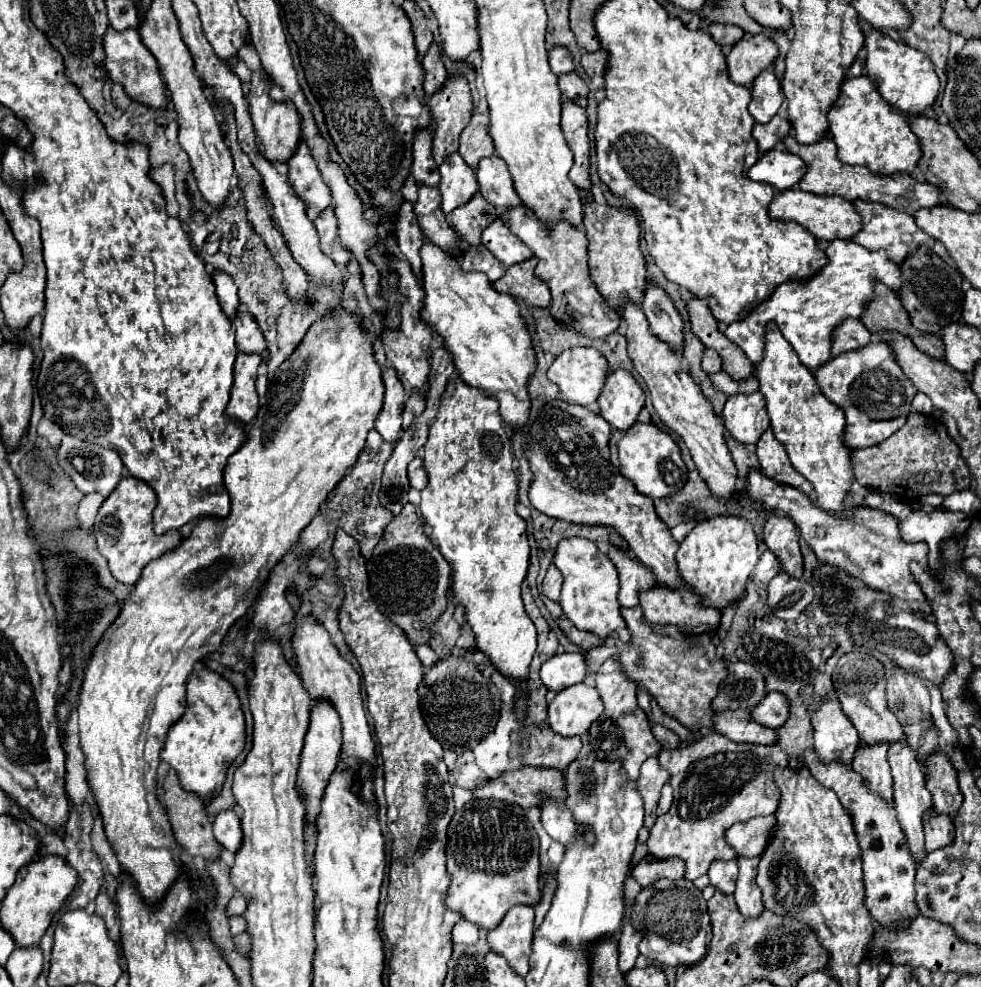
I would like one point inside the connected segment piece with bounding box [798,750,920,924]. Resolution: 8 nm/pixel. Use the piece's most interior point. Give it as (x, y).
(889, 868)

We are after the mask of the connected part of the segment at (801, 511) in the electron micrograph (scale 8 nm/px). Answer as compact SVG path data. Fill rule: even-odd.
M750 470L746 494L752 502L762 502L768 508L776 508L776 512L790 516L800 528L806 544L816 552L822 562L836 566L854 578L860 578L864 584L876 590L892 594L910 610L924 610L926 614L930 614L930 604L908 568L912 560L926 566L928 546L924 542L904 542L894 532L898 530L898 522L892 516L872 508L858 508L850 518L834 518L834 514L822 510L820 506L814 506L814 502L810 502L804 492L782 486L764 476L760 470Z

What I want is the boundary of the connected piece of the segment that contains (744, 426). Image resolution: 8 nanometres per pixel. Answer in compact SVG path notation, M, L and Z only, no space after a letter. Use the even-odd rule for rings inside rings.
M760 390L728 396L724 404L724 426L742 444L756 444L770 426L766 402Z

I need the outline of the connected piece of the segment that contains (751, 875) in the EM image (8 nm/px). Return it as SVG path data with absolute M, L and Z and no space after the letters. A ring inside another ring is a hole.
M738 858L738 866L740 866L740 874L736 880L736 890L734 890L734 898L738 904L738 910L744 916L758 916L762 914L762 890L756 886L756 874L758 874L758 858Z

